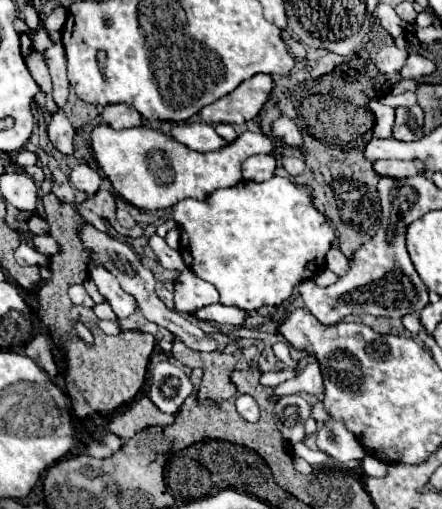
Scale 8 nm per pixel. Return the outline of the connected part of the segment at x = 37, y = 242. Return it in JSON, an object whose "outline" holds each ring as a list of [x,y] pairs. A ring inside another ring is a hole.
{"outline":[[[34,235],[34,247],[44,253],[44,255],[56,255],[56,251],[60,251],[60,247],[56,247],[56,241],[50,235]]]}

